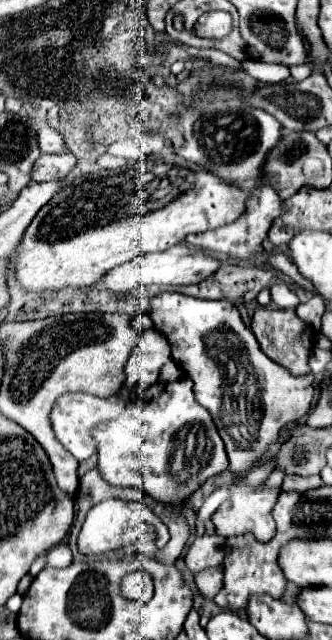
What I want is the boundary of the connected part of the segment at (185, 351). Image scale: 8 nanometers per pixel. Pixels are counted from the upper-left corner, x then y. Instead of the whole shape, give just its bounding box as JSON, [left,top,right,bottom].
[147,292,313,470]

